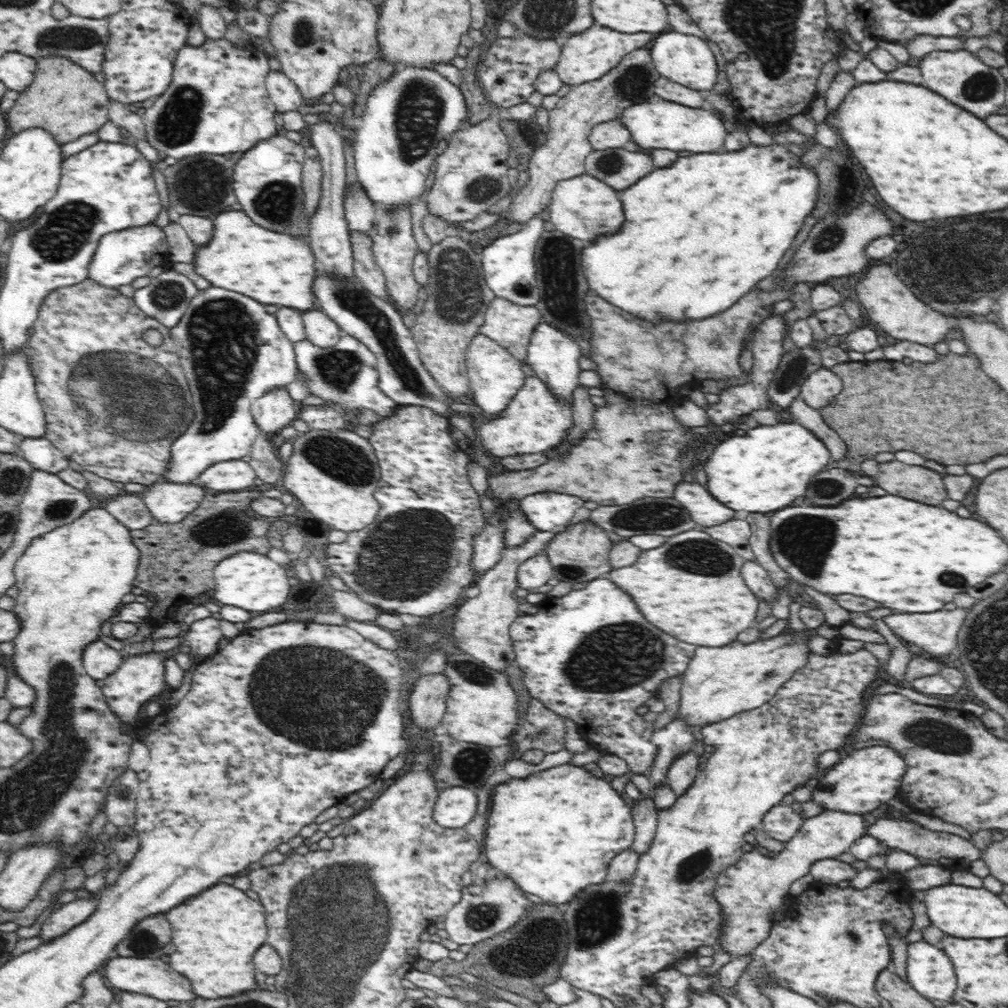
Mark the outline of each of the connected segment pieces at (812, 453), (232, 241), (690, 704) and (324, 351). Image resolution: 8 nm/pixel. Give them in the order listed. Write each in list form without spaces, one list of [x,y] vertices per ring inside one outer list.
[[[782,423],[758,426],[748,430],[746,436],[734,436],[716,446],[706,462],[706,490],[724,506],[748,512],[774,512],[790,506],[796,498],[804,496],[808,478],[818,474],[832,462],[826,445],[802,425]]]
[[[228,210],[216,215],[212,240],[206,246],[198,246],[194,256],[196,256],[193,262],[196,272],[206,278],[212,286],[246,294],[262,304],[274,304],[303,312],[317,310],[312,283],[315,274],[318,273],[318,263],[307,243],[307,236],[284,236],[278,232],[270,232],[266,228],[258,228],[258,224],[254,224],[244,211]]]
[[[791,630],[789,634],[750,644],[735,641],[722,647],[697,647],[679,678],[680,706],[674,719],[702,727],[761,707],[776,696],[780,686],[790,680],[796,670],[806,666],[811,652],[808,643],[804,632]]]
[[[342,333],[340,340],[330,348],[320,348],[304,339],[293,343],[297,371],[306,377],[310,395],[326,401],[330,407],[343,408],[343,412],[373,410],[388,417],[394,414],[395,403],[382,390],[378,389],[379,373],[374,353],[362,341],[348,333]]]

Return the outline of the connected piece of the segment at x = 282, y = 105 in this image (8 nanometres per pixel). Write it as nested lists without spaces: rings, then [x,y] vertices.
[[[270,69],[266,75],[265,85],[276,111],[283,114],[290,110],[298,110],[300,106],[304,105],[298,85],[294,84],[290,77],[284,74],[284,71]]]

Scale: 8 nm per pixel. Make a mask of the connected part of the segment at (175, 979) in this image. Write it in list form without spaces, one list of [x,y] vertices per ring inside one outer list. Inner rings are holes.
[[[113,955],[105,964],[106,980],[110,987],[116,987],[124,992],[142,993],[153,996],[158,1000],[177,1000],[190,1002],[196,998],[193,985],[186,976],[174,971],[170,963],[163,962],[159,958],[134,958],[130,956]]]

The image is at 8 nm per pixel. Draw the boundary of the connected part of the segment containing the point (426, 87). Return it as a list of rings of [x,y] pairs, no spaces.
[[[406,66],[379,84],[367,97],[366,109],[357,119],[354,130],[354,157],[357,182],[361,184],[369,199],[378,206],[380,212],[392,212],[398,206],[409,206],[426,190],[426,178],[435,160],[444,150],[446,141],[468,116],[464,96],[460,87],[450,84],[444,76],[433,68],[414,68]]]

